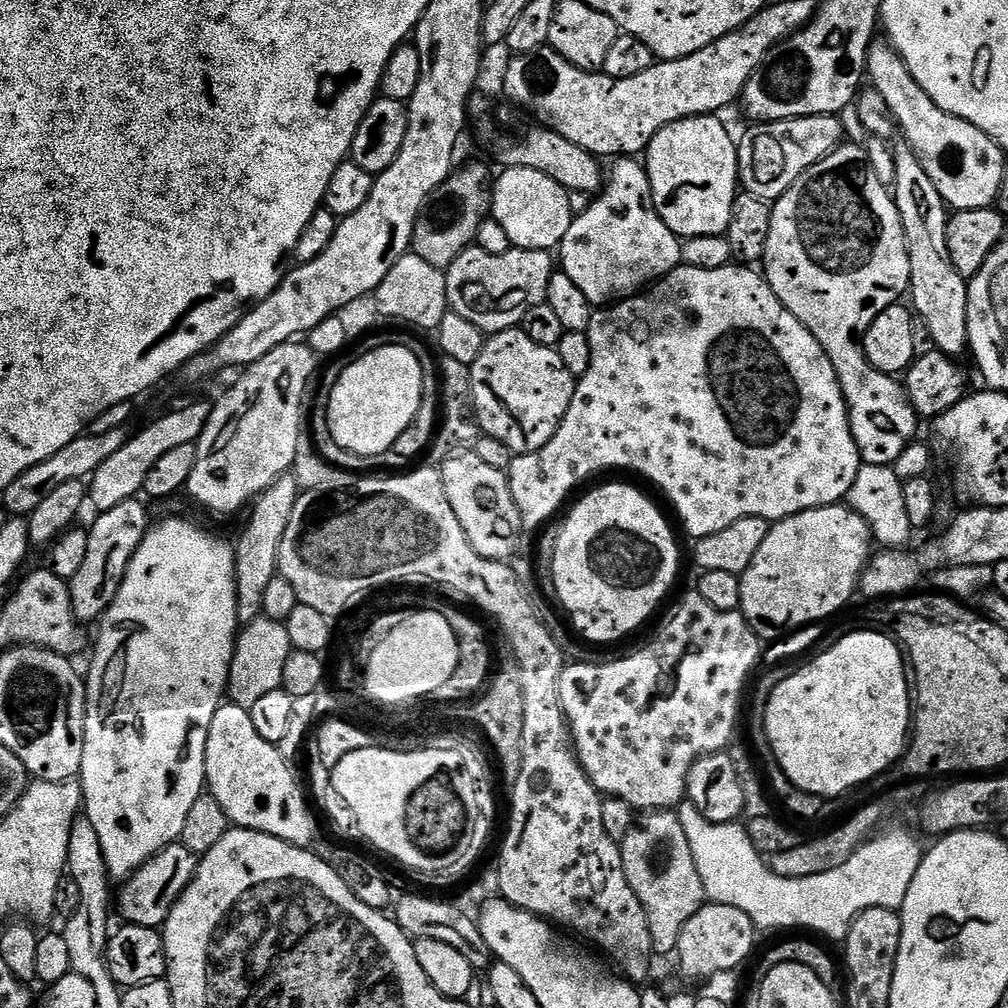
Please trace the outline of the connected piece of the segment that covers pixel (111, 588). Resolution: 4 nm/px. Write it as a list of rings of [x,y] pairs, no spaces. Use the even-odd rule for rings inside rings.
[[[140,498],[118,502],[114,510],[99,513],[95,517],[97,520],[93,522],[92,528],[87,529],[90,547],[86,550],[86,558],[78,574],[74,574],[74,578],[68,585],[74,614],[85,626],[95,625],[104,619],[104,615],[108,613],[108,607],[114,602],[122,586],[128,563],[132,561],[133,554],[138,550],[144,535],[148,532],[150,521],[148,521],[148,512],[144,509],[143,502],[145,503]]]

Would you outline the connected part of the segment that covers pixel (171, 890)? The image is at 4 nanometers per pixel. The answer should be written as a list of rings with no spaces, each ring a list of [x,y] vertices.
[[[179,842],[167,844],[152,856],[130,879],[123,881],[120,892],[120,912],[127,923],[163,929],[169,914],[196,876],[198,858]]]

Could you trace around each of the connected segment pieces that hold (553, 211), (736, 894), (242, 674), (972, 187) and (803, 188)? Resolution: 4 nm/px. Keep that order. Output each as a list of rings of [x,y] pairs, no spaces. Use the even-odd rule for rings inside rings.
[[[504,168],[500,177],[495,177],[492,189],[492,210],[491,219],[502,222],[506,234],[514,248],[529,248],[530,250],[559,249],[560,244],[566,238],[566,230],[570,230],[573,222],[572,211],[570,210],[570,198],[567,188],[562,187],[554,178],[542,174],[538,170],[529,168]]]
[[[691,802],[681,803],[678,808],[678,815],[682,822],[682,830],[686,830],[686,839],[690,841],[690,854],[694,854],[694,866],[698,866],[698,874],[702,878],[705,897],[711,903],[738,906],[738,910],[746,910],[746,914],[750,914],[750,918],[756,923],[757,929],[760,930],[764,930],[764,928],[809,928],[810,931],[821,932],[822,935],[829,936],[830,939],[837,940],[837,942],[843,941],[847,937],[850,926],[856,921],[858,914],[862,914],[871,908],[895,908],[898,910],[904,905],[906,890],[910,890],[910,882],[914,882],[914,874],[918,870],[921,862],[924,861],[924,853],[926,851],[925,845],[920,845],[920,840],[914,833],[907,832],[904,828],[896,828],[893,832],[886,833],[885,836],[877,835],[875,838],[869,840],[850,859],[842,862],[842,866],[834,866],[834,870],[826,870],[826,874],[814,874],[810,878],[782,878],[772,872],[771,867],[766,863],[765,857],[756,851],[756,848],[752,845],[748,837],[747,827],[743,823],[715,824],[714,822],[710,822]]]
[[[265,615],[243,625],[236,637],[236,649],[232,652],[232,669],[228,672],[227,695],[231,703],[252,708],[258,698],[270,694],[270,690],[282,687],[282,670],[286,670],[286,658],[294,651],[290,634],[284,624],[274,622]]]
[[[873,39],[868,51],[866,80],[882,94],[886,106],[890,106],[899,135],[912,147],[918,162],[922,162],[922,170],[938,186],[938,194],[942,194],[949,209],[965,212],[995,205],[1002,186],[1002,170],[1006,167],[1005,149],[982,134],[978,126],[939,108],[930,94],[918,86],[914,74],[910,74],[906,62],[887,39]]]
[[[851,142],[841,144],[829,156],[822,158],[822,162],[810,166],[810,170],[806,170],[806,174],[802,174],[798,178],[798,182],[794,182],[794,186],[790,186],[790,190],[786,190],[786,194],[782,194],[780,199],[772,204],[770,238],[766,238],[766,254],[762,261],[762,275],[774,290],[774,294],[782,302],[782,306],[786,306],[786,310],[790,310],[790,314],[794,314],[794,318],[798,318],[798,322],[802,322],[802,326],[806,326],[806,330],[810,330],[810,334],[814,334],[814,338],[818,338],[822,350],[826,350],[826,354],[838,374],[838,382],[842,386],[842,394],[848,407],[850,426],[854,434],[854,442],[860,451],[861,461],[865,464],[887,464],[892,466],[909,444],[917,439],[916,423],[918,423],[918,417],[915,406],[908,400],[908,393],[903,383],[895,375],[880,372],[866,358],[864,335],[866,330],[870,330],[870,322],[874,322],[874,318],[878,318],[878,314],[882,314],[882,310],[901,303],[905,299],[906,293],[909,291],[910,258],[906,250],[906,234],[902,230],[902,218],[898,214],[896,201],[889,185],[885,181],[883,184],[880,181],[879,174],[872,169],[866,149],[859,148],[858,145],[851,144]]]

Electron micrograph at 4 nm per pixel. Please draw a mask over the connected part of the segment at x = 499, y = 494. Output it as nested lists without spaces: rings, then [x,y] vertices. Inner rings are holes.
[[[475,451],[464,456],[451,456],[439,473],[446,498],[450,498],[450,506],[454,506],[454,514],[458,514],[458,522],[462,522],[466,538],[470,538],[470,546],[474,546],[474,550],[478,550],[478,554],[487,560],[508,562],[517,555],[522,525],[507,475],[486,466],[486,462],[482,462]]]

